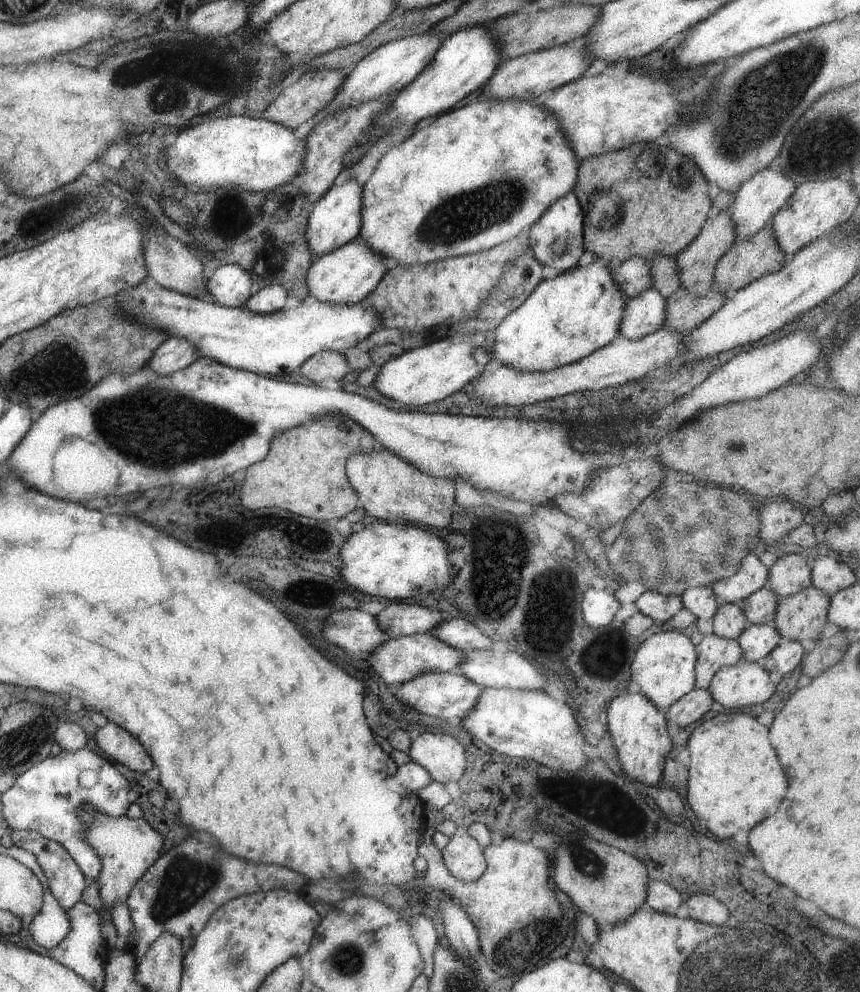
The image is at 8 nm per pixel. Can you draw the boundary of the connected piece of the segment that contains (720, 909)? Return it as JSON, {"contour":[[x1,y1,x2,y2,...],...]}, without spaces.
{"contour":[[693,894,684,902,689,918,711,926,724,926,729,916,727,908,709,894]]}

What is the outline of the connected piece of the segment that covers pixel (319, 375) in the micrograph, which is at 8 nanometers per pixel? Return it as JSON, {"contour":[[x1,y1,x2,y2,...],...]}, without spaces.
{"contour":[[320,351,299,366,299,374,319,384,325,379,332,378,339,382,347,372,350,372,344,357,336,351]]}

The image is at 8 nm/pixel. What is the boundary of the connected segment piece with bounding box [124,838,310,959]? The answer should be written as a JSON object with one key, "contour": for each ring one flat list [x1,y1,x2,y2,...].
{"contour":[[195,838,183,840,175,848,162,852,129,890,124,903,133,924,133,940,124,946,135,959,141,958,149,944,163,932,181,939,199,934,209,916,228,900,273,889,299,893,307,883,310,880,306,876,289,868,274,864,249,864,245,860,237,860,231,854,225,854,218,844,203,844]]}

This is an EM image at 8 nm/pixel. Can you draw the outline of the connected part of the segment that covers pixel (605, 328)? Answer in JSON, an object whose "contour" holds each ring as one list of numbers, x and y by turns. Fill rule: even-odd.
{"contour":[[595,257,588,266,573,269,573,272,561,271,551,280,541,280,518,308,492,326,491,360,521,371,549,371,578,362,614,340,629,298,621,293,615,283,610,271,612,267]]}

